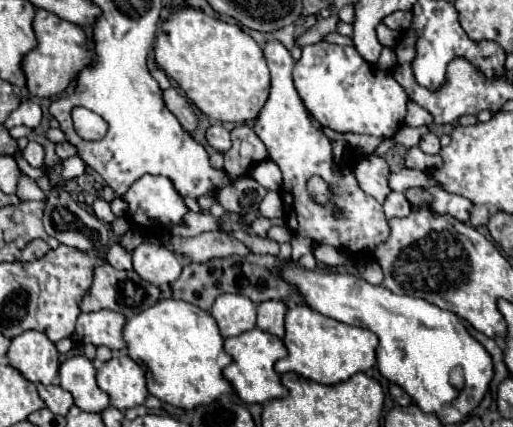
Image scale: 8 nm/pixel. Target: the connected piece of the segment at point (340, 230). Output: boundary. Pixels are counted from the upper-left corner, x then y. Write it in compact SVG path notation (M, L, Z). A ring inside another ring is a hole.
M266 41L264 43L264 59L270 67L272 85L270 85L270 97L260 109L258 117L254 119L254 131L264 141L270 159L280 167L284 175L284 185L280 189L280 197L284 201L284 219L288 229L294 235L310 237L316 243L326 243L338 249L348 249L348 253L360 253L360 251L372 251L376 245L384 243L388 239L388 221L384 217L382 205L368 197L358 185L352 171L352 165L342 165L340 171L332 169L332 145L328 137L318 131L310 115L294 89L292 83L292 69L296 61L292 59L290 51L280 41ZM312 175L320 175L326 185L330 187L332 203L340 211L336 217L336 209L316 209L316 201L306 189L306 183Z

